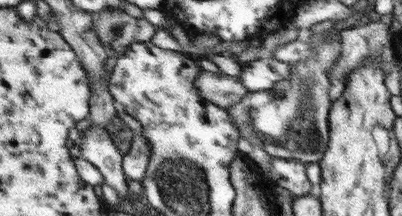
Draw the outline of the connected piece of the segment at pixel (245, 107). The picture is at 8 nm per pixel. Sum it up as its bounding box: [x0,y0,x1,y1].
[229,28,341,163]

